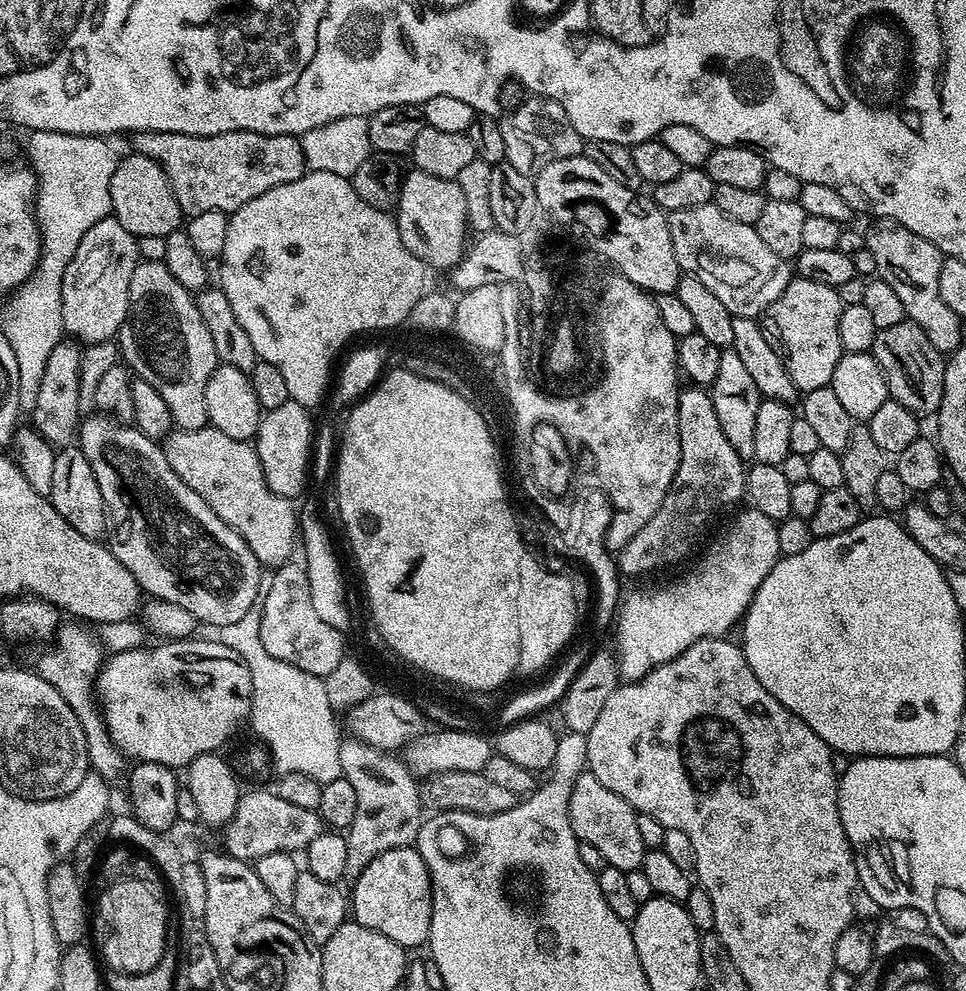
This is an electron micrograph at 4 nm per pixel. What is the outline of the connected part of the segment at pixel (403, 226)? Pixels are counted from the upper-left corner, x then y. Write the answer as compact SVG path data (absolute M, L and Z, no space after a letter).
M415 170L409 172L409 176L407 173L403 177L400 199L394 209L394 219L402 242L406 250L410 250L410 254L414 254L414 258L418 258L429 269L450 270L463 258L470 236L462 186L458 186L456 179L434 178L434 174Z

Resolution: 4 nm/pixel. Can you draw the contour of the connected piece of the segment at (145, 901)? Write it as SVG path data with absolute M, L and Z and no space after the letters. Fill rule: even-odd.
M114 880L100 896L100 912L112 919L112 929L104 944L103 959L113 972L142 974L154 970L162 962L162 954L169 951L168 908L157 889L146 882L137 880Z

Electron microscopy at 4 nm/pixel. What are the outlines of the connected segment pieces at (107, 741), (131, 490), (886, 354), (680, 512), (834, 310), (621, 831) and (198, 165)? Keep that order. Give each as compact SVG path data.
M84 622L61 623L60 627L56 629L54 642L49 643L45 647L49 648L37 658L34 670L42 678L46 678L46 682L50 682L50 686L54 686L54 690L58 690L62 694L62 698L66 698L70 710L74 710L74 714L86 734L88 762L91 771L98 773L103 780L115 782L120 775L120 779L125 775L126 757L120 747L110 738L108 727L104 721L104 713L97 700L96 679L100 677L100 669L104 666L106 651L104 652L103 646L96 641L95 634L88 631L92 630Z
M107 414L95 415L89 420L87 417L81 423L78 429L78 447L82 450L82 454L86 454L90 467L94 469L94 478L98 478L98 490L102 490L104 505L108 508L109 533L106 543L111 548L114 558L118 558L118 562L122 562L122 566L126 566L126 570L130 570L130 574L134 574L141 593L147 594L153 600L174 602L174 606L182 606L182 610L190 610L192 617L201 625L213 624L213 629L219 630L230 626L230 622L238 622L238 618L242 618L242 614L246 614L246 610L250 610L250 605L254 602L254 594L258 594L258 582L262 571L259 558L252 553L250 546L239 533L227 525L222 518L218 518L218 515L214 514L203 498L194 494L194 490L190 490L190 486L186 486L186 482L182 482L182 478L178 478L178 474L174 474L174 470L170 470L170 462L166 462L166 454L157 441L151 440L146 434L139 432L135 426L129 426Z
M905 318L898 326L886 326L877 331L872 343L872 355L876 357L878 366L882 366L882 374L886 378L886 386L891 399L896 400L906 410L915 412L917 417L925 418L939 413L942 394L944 393L945 353L939 352L922 334L922 326Z
M692 386L681 387L678 398L678 474L674 474L674 482L670 482L666 498L662 506L658 506L658 514L654 514L654 518L650 518L650 522L646 522L646 526L642 526L618 553L618 568L625 577L644 576L647 572L682 563L696 544L695 536L702 535L704 527L719 512L735 509L741 503L739 500L745 499L745 461L734 454L734 446L730 446L726 434L722 434L722 426L710 422L705 401L703 404L696 400L695 391L697 389Z
M789 279L786 290L775 300L762 314L762 327L768 336L768 341L774 346L774 350L782 358L794 386L801 393L819 388L827 388L834 378L834 366L838 366L842 349L838 338L838 318L844 309L840 301L840 293L830 286L822 286L822 282L813 280Z
M585 770L574 782L572 793L568 795L568 817L576 839L590 842L590 846L602 853L605 865L623 872L635 872L644 861L646 851L640 831L638 831L638 813L614 790L606 790L598 778Z
M138 132L131 140L131 151L135 155L154 158L154 162L162 166L174 190L174 198L178 198L178 206L185 217L206 214L206 210L218 210L229 214L237 212L242 206L246 206L246 202L266 194L266 190L282 186L286 182L294 182L302 178L306 171L299 139L286 134L227 132L213 136L191 136L169 132Z

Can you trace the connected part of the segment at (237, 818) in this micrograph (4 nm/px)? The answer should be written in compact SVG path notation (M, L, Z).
M275 790L245 791L234 814L228 819L228 823L223 825L223 851L234 858L249 862L255 862L258 858L275 852L303 853L304 849L310 846L314 835L312 819L314 819L313 812L302 810L302 806L293 806L290 802L286 802Z

